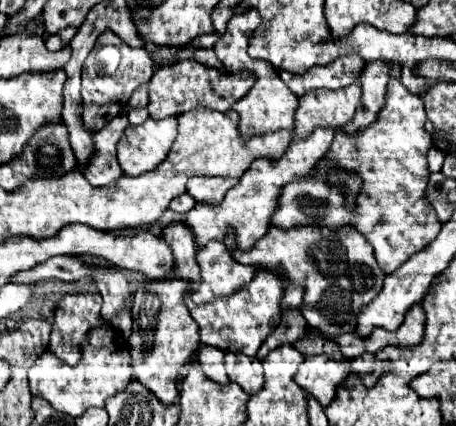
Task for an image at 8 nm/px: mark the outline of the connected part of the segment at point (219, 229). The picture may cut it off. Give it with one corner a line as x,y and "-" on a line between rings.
321,128
315,130
307,138
295,138
281,158
277,158
277,160
257,158
257,162
251,164
251,168
243,174
243,178
237,182
237,186
225,194
223,202
219,202
215,206
195,204
193,210
187,212
187,218
183,222
195,238
195,246
201,250
209,240
223,242
227,238
227,234
233,234
237,250
239,252
249,250
261,236
267,234
269,220
277,208
279,190
287,182
295,180
297,176
311,174
311,170
315,170
315,164
327,154
331,140
333,140
333,130
321,130

